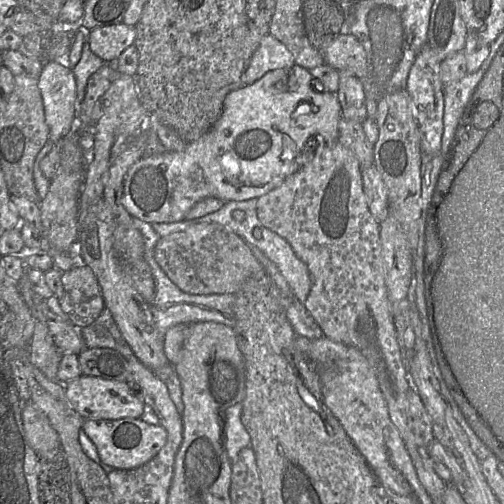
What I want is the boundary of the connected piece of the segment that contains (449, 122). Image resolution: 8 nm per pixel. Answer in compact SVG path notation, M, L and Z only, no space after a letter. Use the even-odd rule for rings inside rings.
M487 58L477 72L467 73L462 79L443 86L444 127L441 144L443 144L443 154L446 157L454 141L463 111L492 60L493 58Z

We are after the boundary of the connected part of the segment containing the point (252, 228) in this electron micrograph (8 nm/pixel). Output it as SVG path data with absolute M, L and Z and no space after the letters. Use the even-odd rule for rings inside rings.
M257 199L248 200L231 200L217 211L205 216L194 219L183 219L177 222L168 223L151 223L153 229L161 236L180 232L188 228L192 224L213 222L225 226L238 236L240 236L249 247L255 247L263 252L269 260L271 260L279 269L285 280L287 281L293 296L299 301L305 302L312 286L312 278L307 265L297 257L291 245L277 233L265 228L257 216Z

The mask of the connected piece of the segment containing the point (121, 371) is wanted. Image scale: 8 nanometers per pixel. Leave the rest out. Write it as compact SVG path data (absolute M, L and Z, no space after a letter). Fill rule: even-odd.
M86 348L78 355L83 375L101 377L113 381L126 381L127 362L115 348Z

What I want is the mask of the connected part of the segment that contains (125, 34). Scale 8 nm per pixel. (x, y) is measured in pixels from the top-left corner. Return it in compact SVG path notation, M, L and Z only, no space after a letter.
M121 22L89 30L86 42L95 55L114 65L125 49L135 45L136 35L135 26Z

